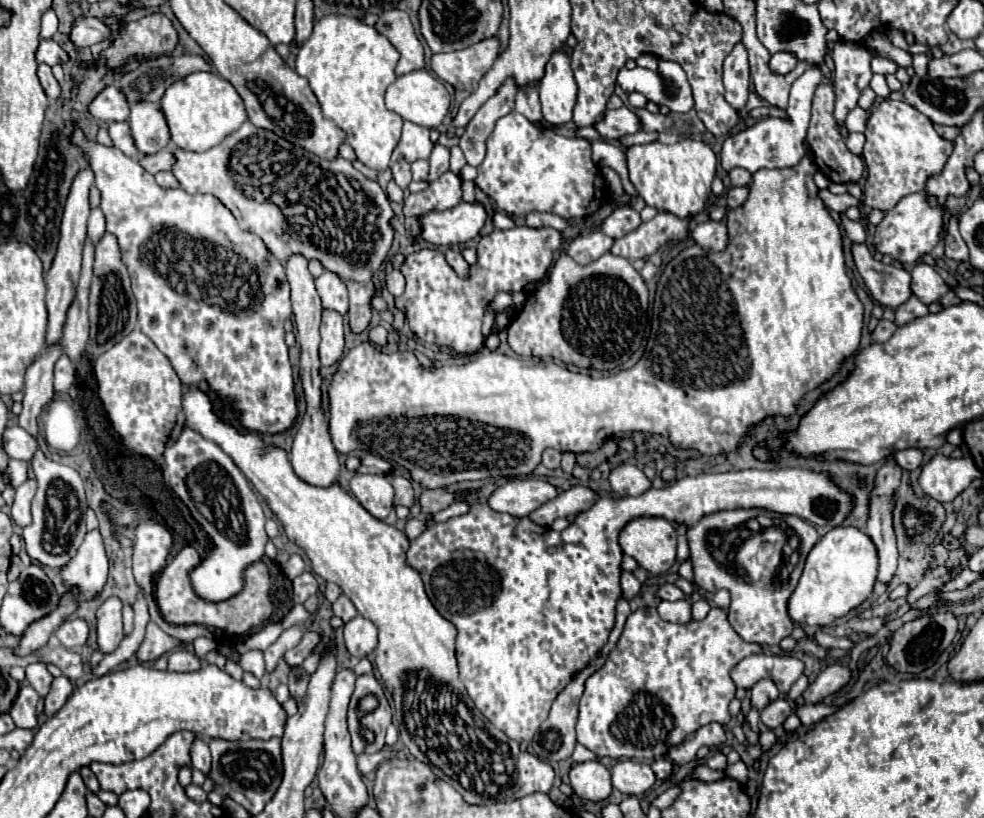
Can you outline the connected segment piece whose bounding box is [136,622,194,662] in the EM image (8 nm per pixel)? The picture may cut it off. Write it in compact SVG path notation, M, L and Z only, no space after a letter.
M150 622L148 628L146 628L144 642L142 642L140 650L136 652L136 656L138 656L138 660L142 660L142 662L150 662L150 660L160 658L160 656L166 654L166 652L172 652L172 646L184 648L184 650L188 650L188 652L194 652L192 642L180 642L180 640L176 640L176 638L164 634L154 622Z

